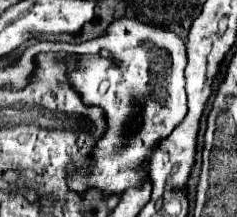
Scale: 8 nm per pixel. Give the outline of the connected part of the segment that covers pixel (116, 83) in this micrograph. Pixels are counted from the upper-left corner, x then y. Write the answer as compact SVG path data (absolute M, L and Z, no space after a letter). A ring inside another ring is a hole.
M134 17L114 19L100 37L90 39L90 87L74 89L82 95L86 105L104 109L108 131L96 143L96 165L90 171L68 167L70 189L84 193L86 187L96 187L104 195L112 195L144 183L148 175L140 169L140 163L186 115L184 67L186 39L174 35L174 31L164 31L164 27L154 27ZM100 49L112 51L112 55L120 59L120 67L112 67L106 59L98 57ZM134 123L140 123L136 131Z

